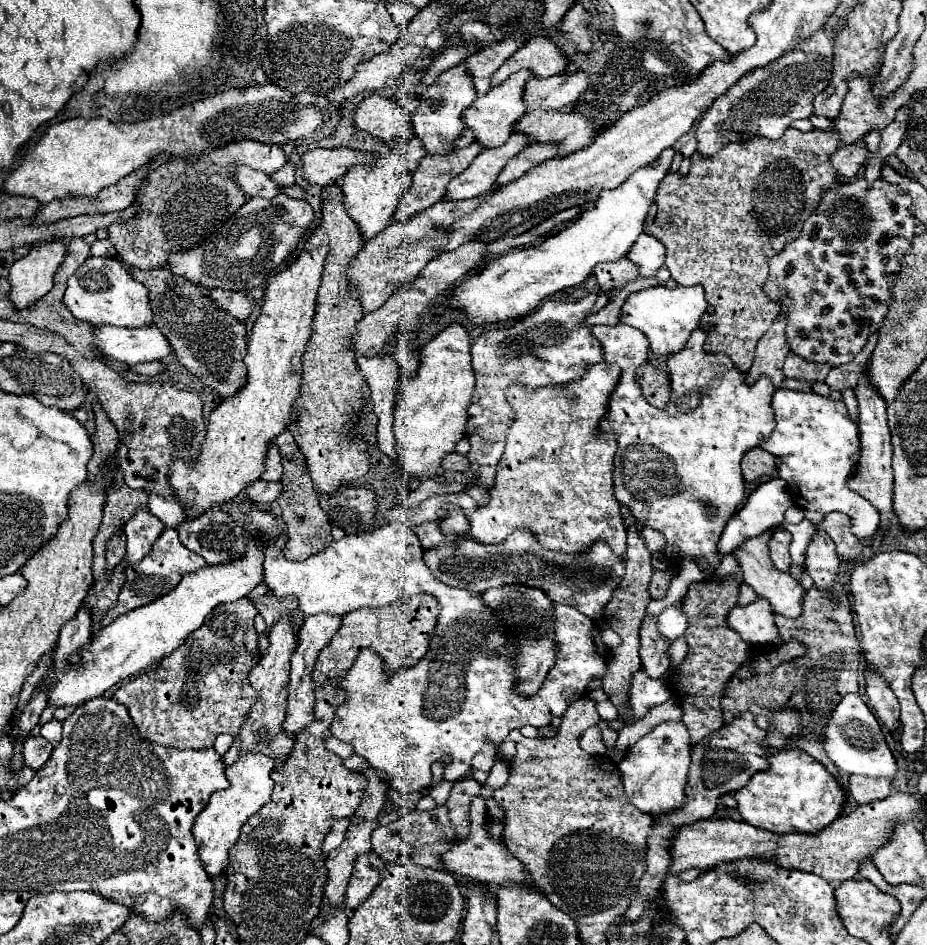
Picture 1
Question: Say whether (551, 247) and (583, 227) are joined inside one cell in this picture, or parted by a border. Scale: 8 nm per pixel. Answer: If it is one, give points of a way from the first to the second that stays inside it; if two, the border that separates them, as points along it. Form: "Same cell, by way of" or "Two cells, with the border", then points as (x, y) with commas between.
Same cell, by way of (568, 244)

